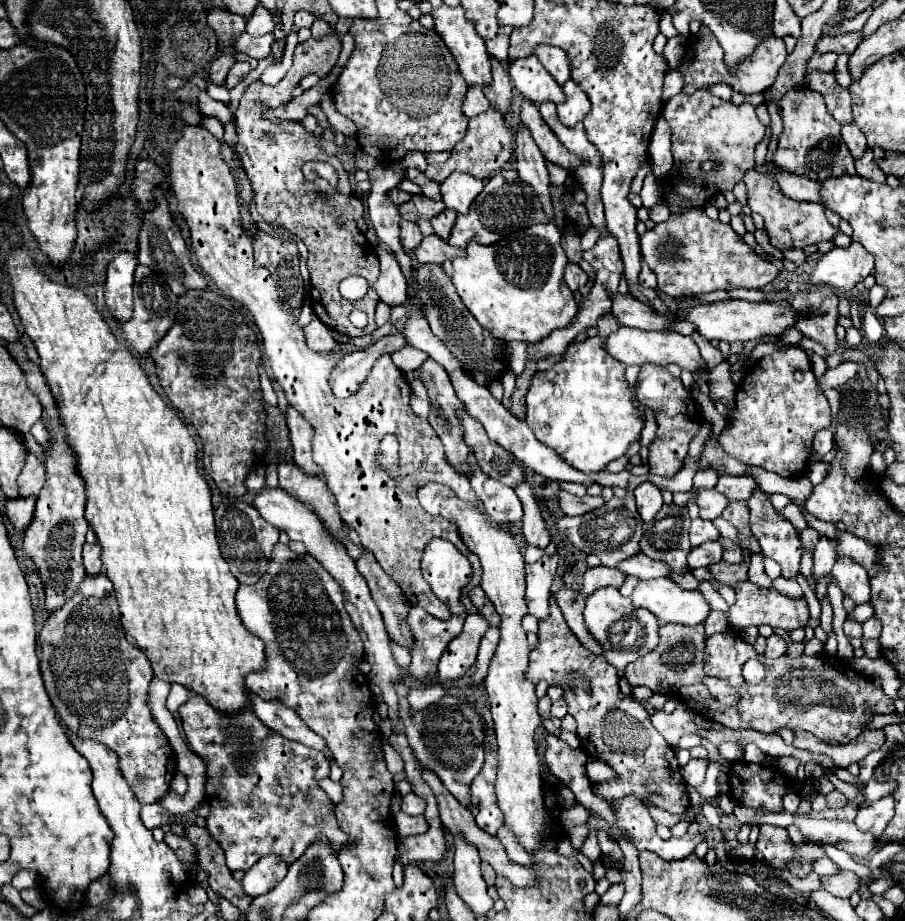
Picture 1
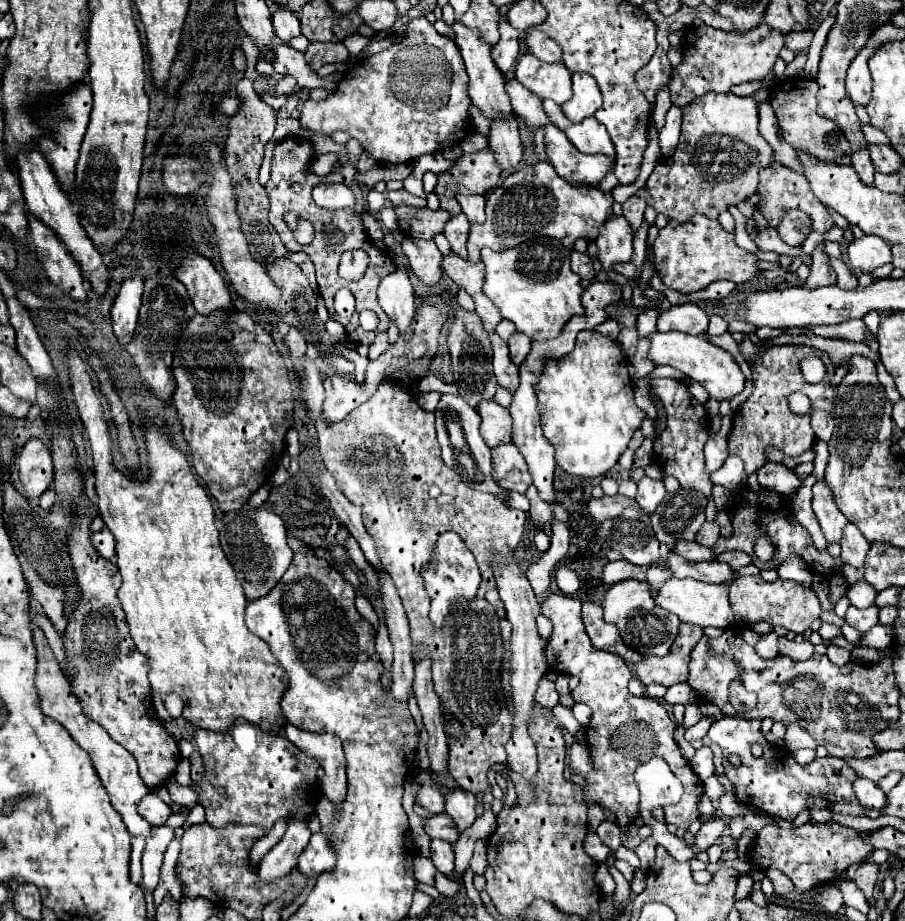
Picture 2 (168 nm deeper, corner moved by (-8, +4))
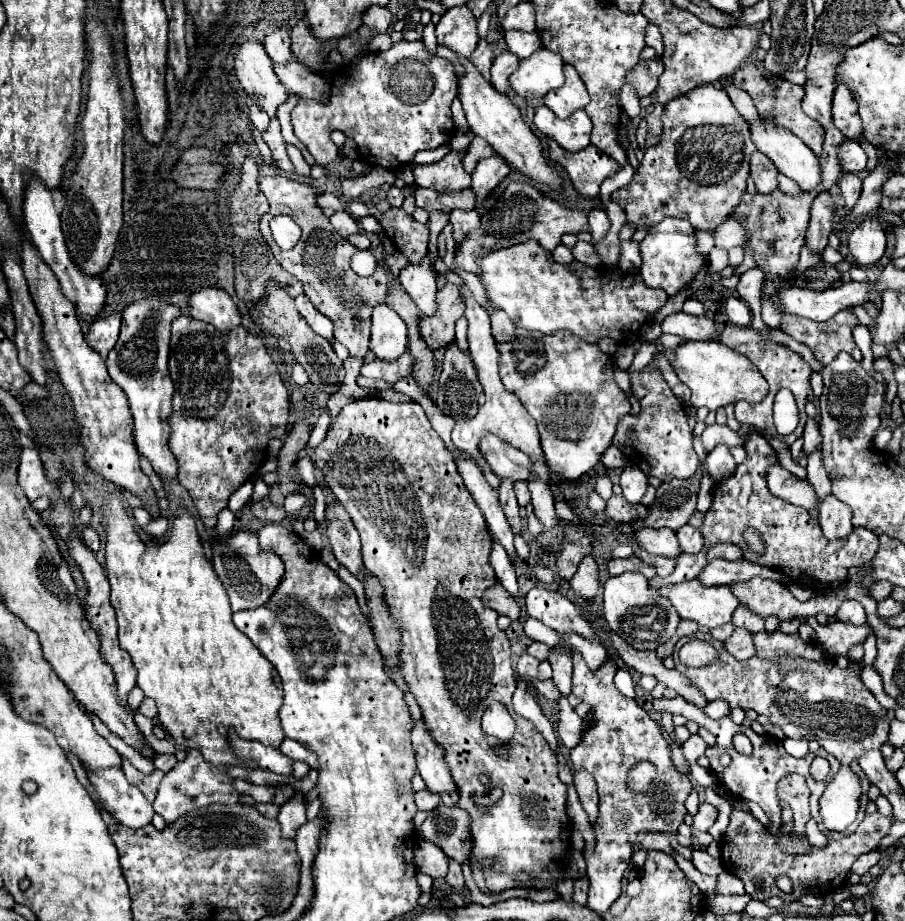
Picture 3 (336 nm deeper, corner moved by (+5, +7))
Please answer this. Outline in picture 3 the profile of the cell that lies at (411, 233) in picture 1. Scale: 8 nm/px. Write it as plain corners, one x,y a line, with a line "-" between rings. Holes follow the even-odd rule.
428,256
420,260
420,264
404,266
400,270
400,284
426,316
434,314
438,288
436,288
436,274

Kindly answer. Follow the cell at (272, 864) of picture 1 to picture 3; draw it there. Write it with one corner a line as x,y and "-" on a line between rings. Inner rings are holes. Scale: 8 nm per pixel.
296,792
282,808
278,814
278,824
282,830
282,838
294,838
296,830
306,822
306,802
300,792

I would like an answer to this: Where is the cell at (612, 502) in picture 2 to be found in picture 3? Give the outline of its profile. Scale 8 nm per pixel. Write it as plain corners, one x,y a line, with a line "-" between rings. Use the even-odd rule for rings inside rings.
612,496
608,502
606,502
606,508
604,508
604,514
614,520
614,522
624,522
624,524
630,524
632,520
640,518
640,516
646,516
646,508
642,504
628,504
624,500
624,496

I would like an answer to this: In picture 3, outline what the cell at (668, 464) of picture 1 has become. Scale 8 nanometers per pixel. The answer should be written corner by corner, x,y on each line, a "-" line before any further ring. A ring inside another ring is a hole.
652,361
644,372
630,374
632,394
642,404
642,410
638,416
624,416
620,420
612,446
622,450
626,460
638,466
646,476
656,476
660,480
686,480
698,470
700,464
692,446
694,434
682,402
674,396
670,386
656,369
657,366

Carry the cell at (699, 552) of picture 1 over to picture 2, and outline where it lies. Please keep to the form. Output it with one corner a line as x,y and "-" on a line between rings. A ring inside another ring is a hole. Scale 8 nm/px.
679,539
673,547
673,551
681,557
685,557
687,561
711,561
715,559
715,553
707,547
701,547
699,543
695,541
685,541
685,539

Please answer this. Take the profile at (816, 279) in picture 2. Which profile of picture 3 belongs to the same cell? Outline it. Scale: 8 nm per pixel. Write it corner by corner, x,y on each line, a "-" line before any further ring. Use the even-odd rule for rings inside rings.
820,192
812,202
810,224
806,232
806,248
820,254
828,244
828,234
834,230
834,202
828,192

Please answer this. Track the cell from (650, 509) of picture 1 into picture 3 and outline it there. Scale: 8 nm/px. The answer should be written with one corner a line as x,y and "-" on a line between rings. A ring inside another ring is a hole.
628,464
624,468
624,472
620,474
620,486
624,492
624,498
630,504
638,504
642,500
642,496
646,494
646,486
648,486
648,478
644,476
644,472
640,472
636,466

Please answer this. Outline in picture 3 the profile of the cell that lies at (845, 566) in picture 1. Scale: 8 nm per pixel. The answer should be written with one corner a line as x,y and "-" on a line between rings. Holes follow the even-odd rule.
826,496
826,500
820,504
820,528
826,540
848,538
848,534
852,534
854,530
850,518
850,508
834,496

